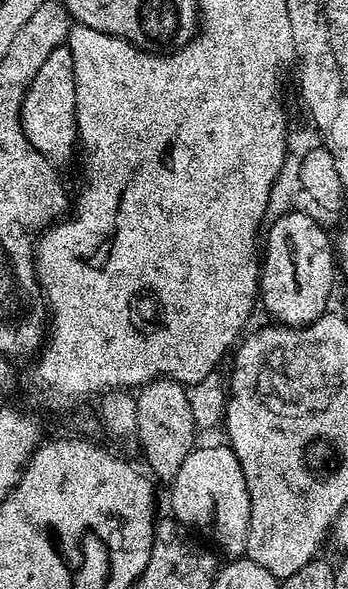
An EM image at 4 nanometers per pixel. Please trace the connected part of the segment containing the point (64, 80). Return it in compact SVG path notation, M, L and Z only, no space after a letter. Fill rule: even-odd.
M62 46L51 50L47 62L43 62L39 74L29 84L21 103L21 129L35 150L39 150L51 162L69 160L73 148L78 147L77 103L75 102L75 82L73 81L73 59L71 50Z

